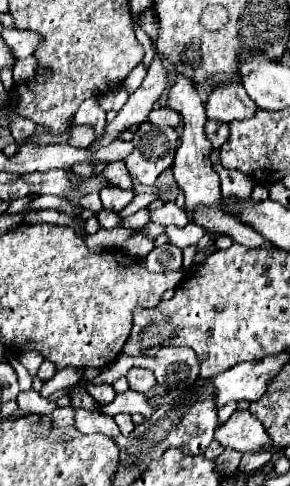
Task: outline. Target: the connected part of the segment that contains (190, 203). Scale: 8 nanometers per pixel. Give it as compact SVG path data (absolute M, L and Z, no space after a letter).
M175 76L173 78L173 88L167 94L167 106L173 108L173 110L177 110L177 112L181 112L181 116L185 120L185 130L183 130L183 136L181 136L181 146L177 148L175 162L173 162L173 174L175 174L175 182L179 184L179 188L183 188L183 192L187 196L185 210L189 214L189 220L191 220L191 214L193 214L193 210L195 210L197 204L221 210L221 204L217 204L217 196L221 194L219 174L213 170L211 160L209 160L209 154L211 154L213 148L211 148L211 142L205 136L207 114L205 114L205 106L203 106L201 96L197 94L197 90L193 88L193 84L187 78Z

